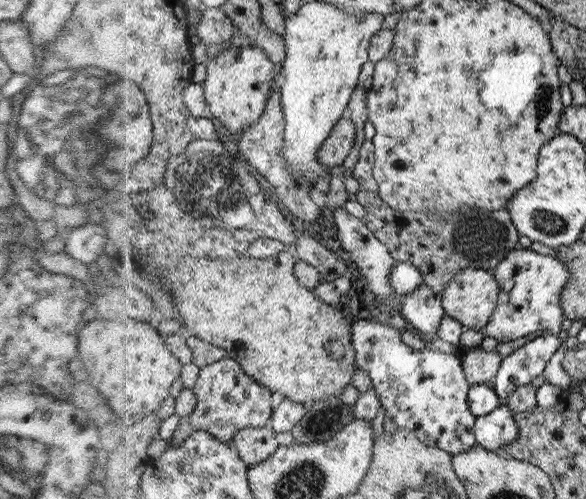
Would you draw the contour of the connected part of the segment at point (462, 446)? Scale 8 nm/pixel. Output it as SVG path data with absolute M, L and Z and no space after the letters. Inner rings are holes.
M359 322L355 324L353 342L357 342L359 366L369 373L372 387L386 416L396 428L411 430L427 447L448 451L452 456L467 453L476 445L476 416L468 402L471 383L464 373L460 355L405 344L399 330L389 324Z

